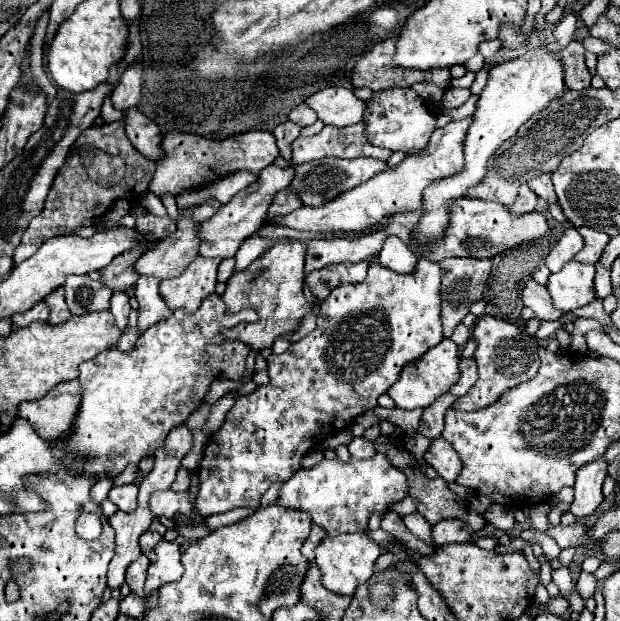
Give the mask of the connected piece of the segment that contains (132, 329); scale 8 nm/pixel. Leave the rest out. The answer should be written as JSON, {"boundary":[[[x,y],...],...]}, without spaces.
{"boundary":[[[131,310],[131,316],[129,316],[129,324],[127,324],[127,328],[125,328],[125,332],[123,332],[123,336],[121,336],[121,340],[113,346],[113,348],[117,348],[117,350],[121,350],[121,352],[125,352],[125,350],[131,350],[133,346],[135,346],[135,342],[137,342],[137,338],[139,338],[139,328],[137,328],[137,310]]]}

